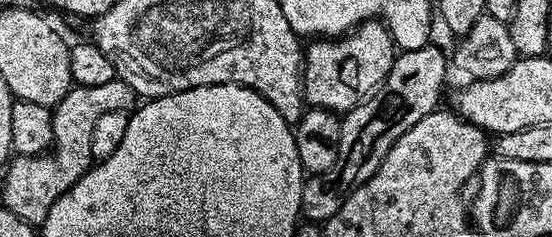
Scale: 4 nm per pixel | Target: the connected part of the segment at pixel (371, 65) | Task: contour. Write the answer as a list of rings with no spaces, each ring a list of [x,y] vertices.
[[[380,20],[360,23],[351,32],[331,40],[312,40],[302,54],[304,100],[309,107],[347,112],[359,106],[386,80],[398,47]]]

